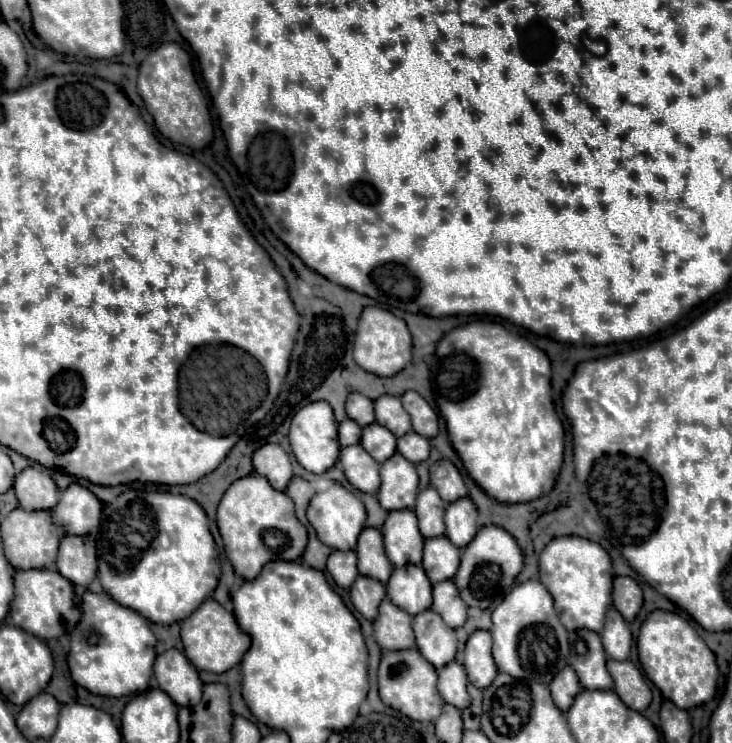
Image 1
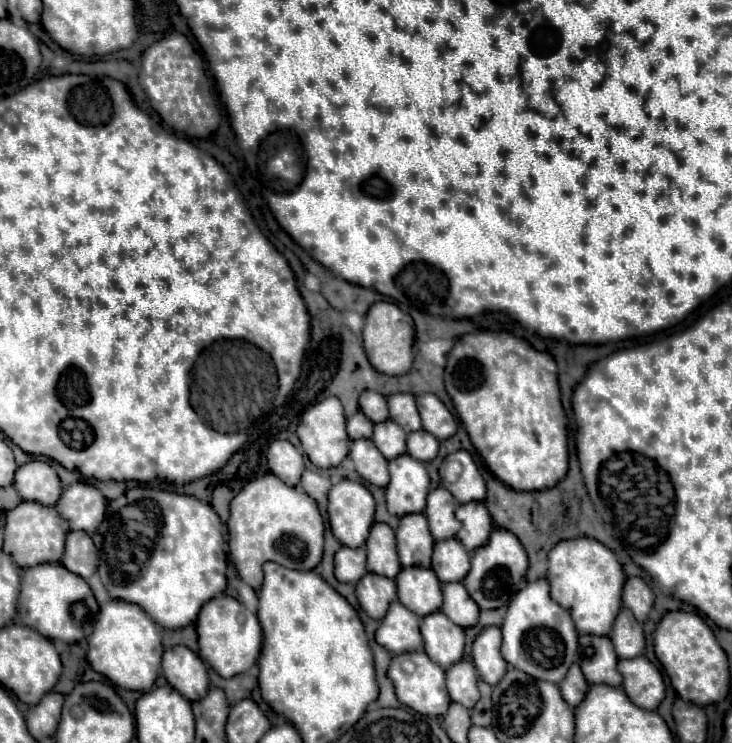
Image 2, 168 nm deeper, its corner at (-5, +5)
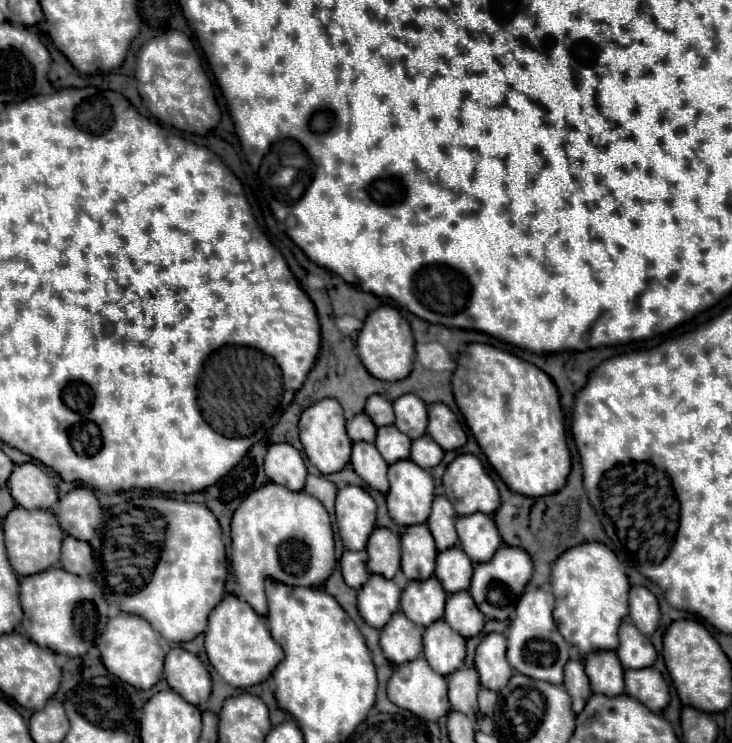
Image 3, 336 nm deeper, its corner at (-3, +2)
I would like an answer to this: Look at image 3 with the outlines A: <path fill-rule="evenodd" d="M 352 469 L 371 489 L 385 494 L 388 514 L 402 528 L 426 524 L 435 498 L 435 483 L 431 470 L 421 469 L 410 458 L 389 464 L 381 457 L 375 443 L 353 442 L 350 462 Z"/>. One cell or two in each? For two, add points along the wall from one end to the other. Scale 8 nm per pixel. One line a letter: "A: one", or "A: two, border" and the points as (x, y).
A: two, border (389, 464), (386, 473), (388, 480), (387, 494)

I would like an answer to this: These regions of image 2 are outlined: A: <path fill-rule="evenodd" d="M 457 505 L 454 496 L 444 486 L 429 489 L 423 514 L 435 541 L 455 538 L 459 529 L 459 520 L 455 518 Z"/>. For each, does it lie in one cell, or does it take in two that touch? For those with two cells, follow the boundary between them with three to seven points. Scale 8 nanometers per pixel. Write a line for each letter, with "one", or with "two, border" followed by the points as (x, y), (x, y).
A: one

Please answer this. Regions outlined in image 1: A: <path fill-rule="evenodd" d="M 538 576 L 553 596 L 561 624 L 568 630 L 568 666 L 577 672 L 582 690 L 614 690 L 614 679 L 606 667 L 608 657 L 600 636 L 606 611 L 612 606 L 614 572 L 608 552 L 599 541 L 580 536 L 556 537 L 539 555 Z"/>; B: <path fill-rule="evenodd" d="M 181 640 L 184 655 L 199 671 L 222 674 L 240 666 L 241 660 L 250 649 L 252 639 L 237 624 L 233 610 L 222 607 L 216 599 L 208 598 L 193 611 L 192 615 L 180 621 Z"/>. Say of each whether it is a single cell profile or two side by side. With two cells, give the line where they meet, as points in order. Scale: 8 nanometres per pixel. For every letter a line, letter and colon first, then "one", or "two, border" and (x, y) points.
A: two, border (568, 632), (584, 627), (599, 633)
B: one

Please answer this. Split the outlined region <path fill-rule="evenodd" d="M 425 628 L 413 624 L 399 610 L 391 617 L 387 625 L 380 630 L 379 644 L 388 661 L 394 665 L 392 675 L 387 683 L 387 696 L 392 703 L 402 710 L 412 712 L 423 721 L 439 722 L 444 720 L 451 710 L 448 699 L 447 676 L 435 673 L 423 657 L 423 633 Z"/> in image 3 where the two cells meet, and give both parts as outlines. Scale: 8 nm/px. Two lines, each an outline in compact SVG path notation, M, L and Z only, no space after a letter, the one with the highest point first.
M399 610L380 630L380 648L394 666L408 664L423 656L424 630L424 627L413 624L404 612Z
M423 656L410 661L408 664L394 666L387 683L387 696L396 706L402 710L407 709L423 721L440 723L451 710L448 699L447 676L435 673Z

